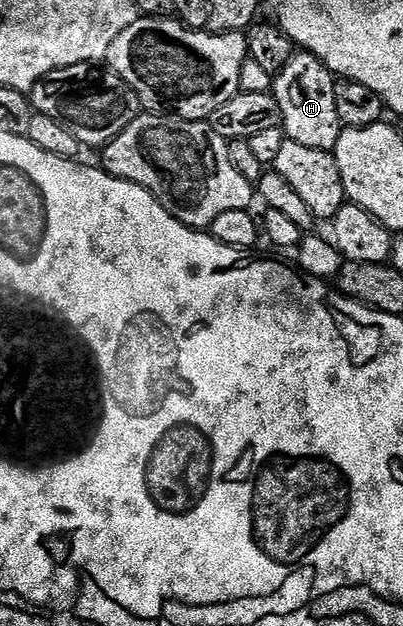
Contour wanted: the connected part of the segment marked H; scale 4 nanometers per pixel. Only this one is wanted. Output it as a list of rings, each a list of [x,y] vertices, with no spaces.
[[[297,53],[273,80],[271,94],[279,101],[281,122],[288,138],[299,141],[311,149],[332,151],[339,141],[343,124],[339,109],[335,107],[335,76],[319,61],[308,53]]]

